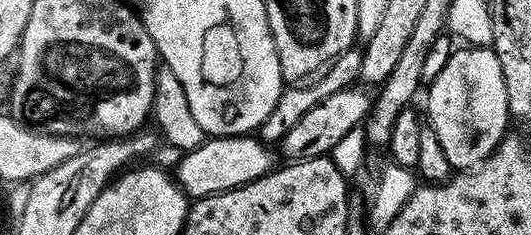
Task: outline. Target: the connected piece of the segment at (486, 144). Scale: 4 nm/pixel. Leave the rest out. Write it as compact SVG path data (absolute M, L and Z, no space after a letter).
M462 48L464 50L455 49L450 55L448 64L444 64L444 68L440 68L440 76L436 76L436 80L429 83L430 90L430 118L428 125L436 132L436 140L440 140L440 148L444 148L444 156L448 156L451 167L458 172L470 172L474 167L481 166L482 161L498 147L498 143L506 137L508 127L506 122L511 121L510 113L508 112L508 95L504 93L504 75L500 73L500 60L496 60L493 49L490 48Z

